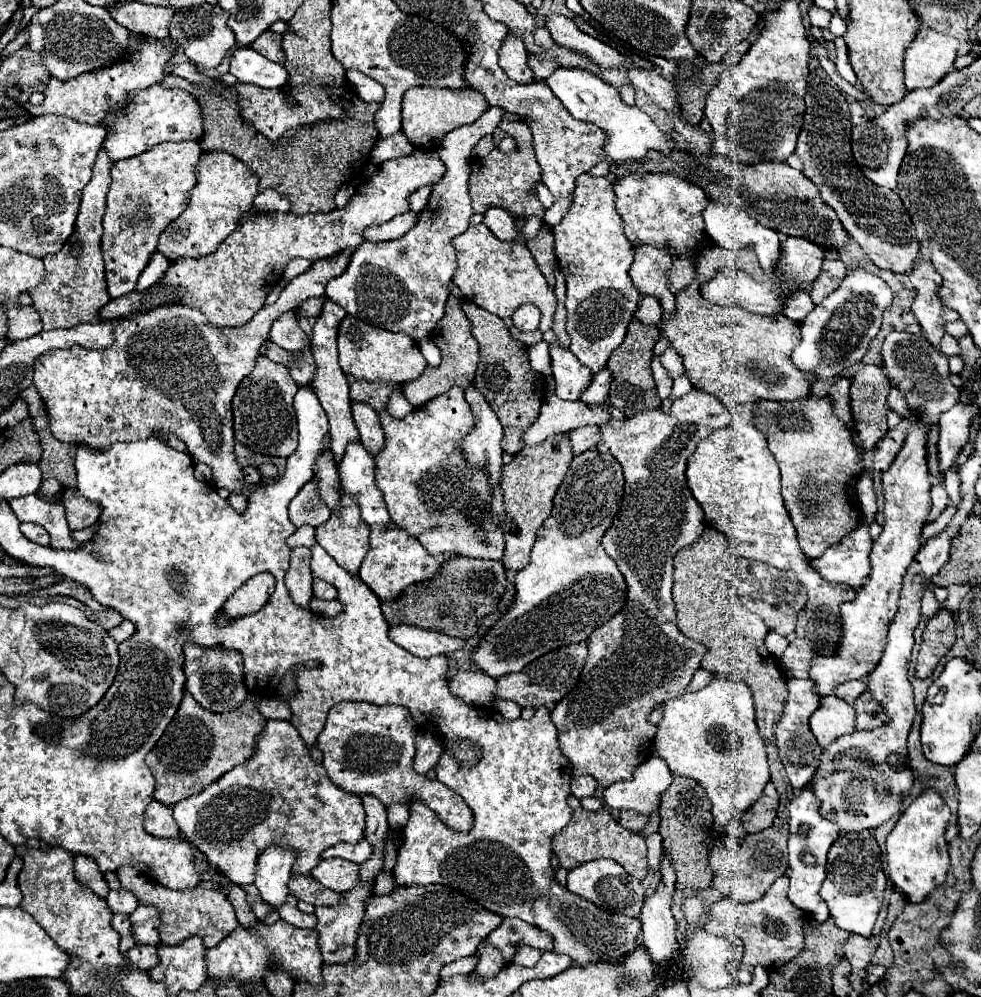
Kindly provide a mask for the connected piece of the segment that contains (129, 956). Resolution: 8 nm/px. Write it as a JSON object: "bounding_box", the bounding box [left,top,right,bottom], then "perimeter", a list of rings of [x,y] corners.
{"bounding_box":[125,946,157,970],"perimeter":[[[133,946],[131,950],[125,952],[125,962],[141,968],[141,970],[149,970],[151,966],[155,966],[157,960],[157,948],[155,946]]]}

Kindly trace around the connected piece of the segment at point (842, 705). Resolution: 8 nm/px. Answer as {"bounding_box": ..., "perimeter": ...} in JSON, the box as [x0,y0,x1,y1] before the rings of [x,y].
{"bounding_box":[809,696,855,748],"perimeter":[[[825,696],[809,720],[821,748],[827,748],[835,738],[855,730],[855,710],[837,696]]]}

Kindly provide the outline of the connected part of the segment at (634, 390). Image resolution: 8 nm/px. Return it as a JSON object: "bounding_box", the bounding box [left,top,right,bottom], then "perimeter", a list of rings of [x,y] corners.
{"bounding_box":[607,318,661,418],"perimeter":[[[633,318],[623,344],[611,354],[611,358],[607,362],[607,368],[613,372],[609,402],[613,408],[621,410],[627,418],[635,416],[637,412],[643,412],[643,410],[661,408],[661,398],[657,396],[657,386],[653,380],[653,372],[651,372],[653,346],[659,342],[659,338],[661,338],[659,326],[645,326]]]}

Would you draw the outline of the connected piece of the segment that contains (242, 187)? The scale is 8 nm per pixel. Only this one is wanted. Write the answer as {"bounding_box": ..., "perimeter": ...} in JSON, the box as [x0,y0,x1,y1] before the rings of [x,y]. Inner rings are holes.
{"bounding_box":[157,152,257,260],"perimeter":[[[205,152],[195,166],[197,184],[189,192],[189,204],[185,212],[175,218],[159,236],[157,250],[169,260],[183,256],[207,256],[215,252],[217,246],[235,230],[239,218],[249,212],[257,190],[257,176],[249,172],[249,166],[225,152]]]}

